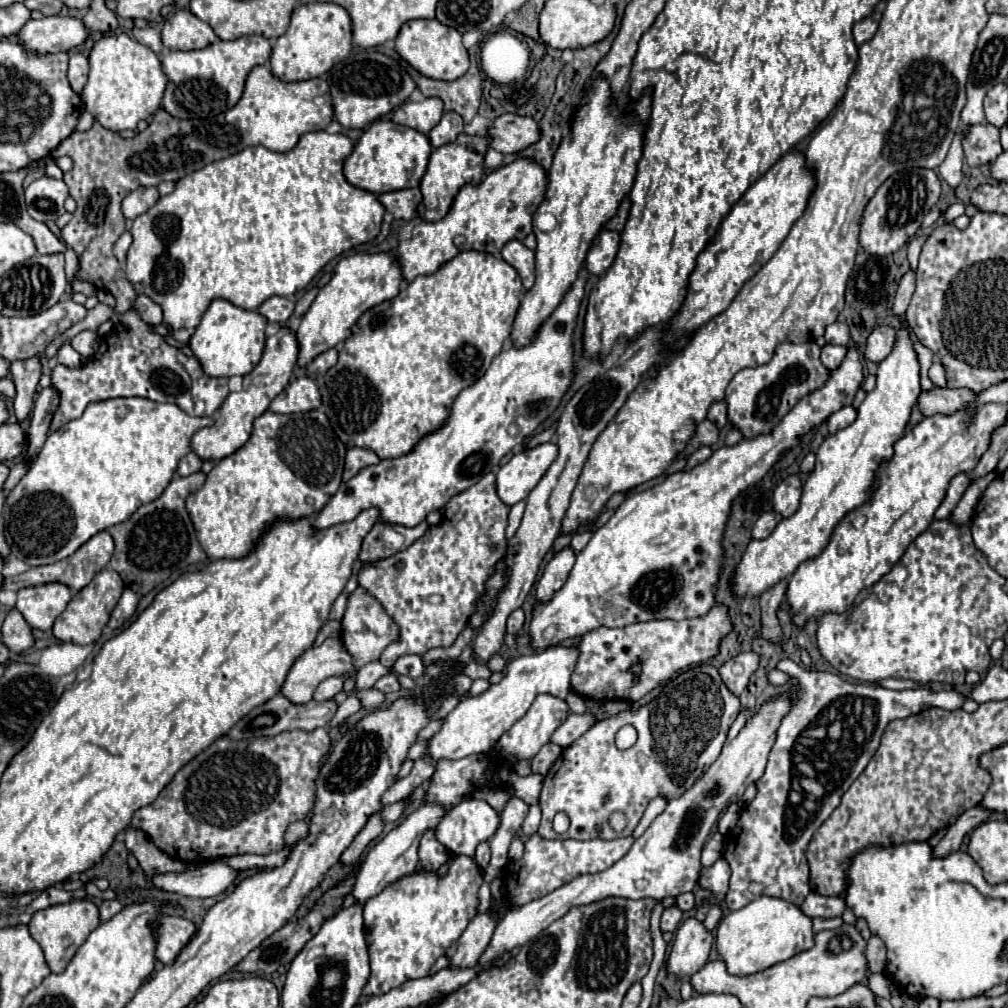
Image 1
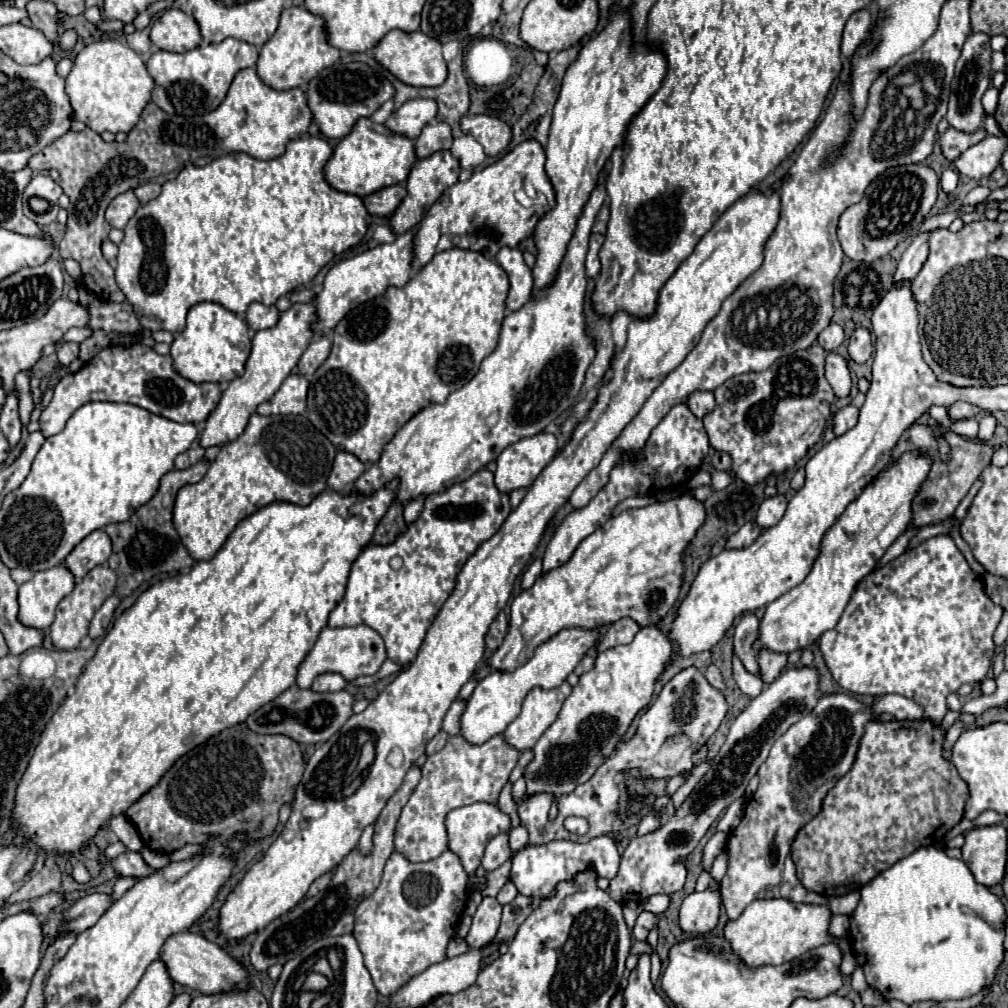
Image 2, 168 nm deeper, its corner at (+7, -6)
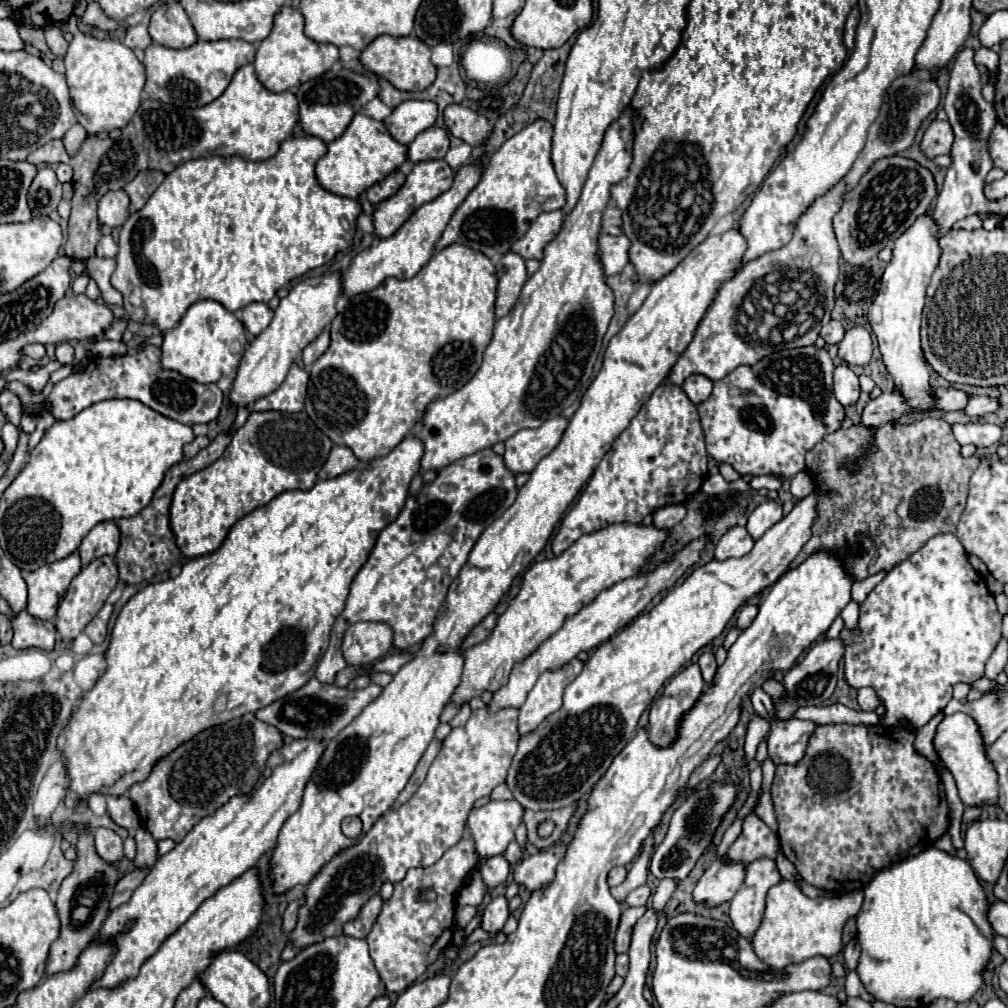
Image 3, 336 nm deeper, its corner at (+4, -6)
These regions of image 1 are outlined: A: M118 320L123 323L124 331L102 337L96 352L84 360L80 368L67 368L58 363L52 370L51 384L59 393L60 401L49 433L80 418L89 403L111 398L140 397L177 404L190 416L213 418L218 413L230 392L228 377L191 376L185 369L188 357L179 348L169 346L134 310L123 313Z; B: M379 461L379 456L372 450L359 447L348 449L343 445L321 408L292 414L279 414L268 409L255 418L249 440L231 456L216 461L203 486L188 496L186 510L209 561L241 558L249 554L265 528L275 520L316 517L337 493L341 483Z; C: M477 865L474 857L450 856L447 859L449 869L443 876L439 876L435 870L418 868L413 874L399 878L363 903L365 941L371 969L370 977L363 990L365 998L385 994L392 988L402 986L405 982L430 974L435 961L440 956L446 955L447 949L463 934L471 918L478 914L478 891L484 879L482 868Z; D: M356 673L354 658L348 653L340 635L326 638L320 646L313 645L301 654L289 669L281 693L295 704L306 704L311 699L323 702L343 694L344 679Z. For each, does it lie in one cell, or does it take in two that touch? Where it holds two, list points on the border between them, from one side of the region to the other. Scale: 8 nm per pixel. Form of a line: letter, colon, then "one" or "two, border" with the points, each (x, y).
A: one
B: two, border (348, 449), (343, 460), (342, 482)
C: one
D: two, border (345, 677), (337, 674), (326, 677), (316, 686), (313, 698)

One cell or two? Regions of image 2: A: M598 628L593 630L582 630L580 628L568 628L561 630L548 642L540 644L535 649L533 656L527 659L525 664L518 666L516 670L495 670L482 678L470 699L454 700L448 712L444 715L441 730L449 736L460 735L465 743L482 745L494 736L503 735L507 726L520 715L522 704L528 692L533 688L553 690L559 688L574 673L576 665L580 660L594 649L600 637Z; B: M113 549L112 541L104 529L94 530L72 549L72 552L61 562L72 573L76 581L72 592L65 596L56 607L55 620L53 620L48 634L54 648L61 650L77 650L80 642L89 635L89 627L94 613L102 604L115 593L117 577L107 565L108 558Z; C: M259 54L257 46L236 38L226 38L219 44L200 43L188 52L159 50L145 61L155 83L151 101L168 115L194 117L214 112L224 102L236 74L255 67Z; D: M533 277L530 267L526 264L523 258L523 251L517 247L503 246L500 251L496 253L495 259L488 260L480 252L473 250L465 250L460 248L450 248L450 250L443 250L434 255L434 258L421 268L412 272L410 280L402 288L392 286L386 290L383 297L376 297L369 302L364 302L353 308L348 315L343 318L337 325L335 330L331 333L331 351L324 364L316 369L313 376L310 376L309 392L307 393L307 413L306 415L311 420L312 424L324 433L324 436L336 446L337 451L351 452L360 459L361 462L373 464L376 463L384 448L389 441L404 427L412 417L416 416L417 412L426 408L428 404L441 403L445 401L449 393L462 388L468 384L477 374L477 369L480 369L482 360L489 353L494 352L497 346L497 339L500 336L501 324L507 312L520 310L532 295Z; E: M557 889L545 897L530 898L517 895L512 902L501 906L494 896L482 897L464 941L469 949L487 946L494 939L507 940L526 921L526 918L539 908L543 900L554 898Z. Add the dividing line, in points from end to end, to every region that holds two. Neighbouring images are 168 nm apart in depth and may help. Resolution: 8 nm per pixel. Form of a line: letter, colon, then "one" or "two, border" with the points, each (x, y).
A: two, border (465, 701), (458, 720), (459, 734)
B: two, border (106, 565), (96, 565), (82, 579), (76, 582)
C: one
D: two, border (495, 259), (509, 281), (509, 290), (505, 298), (505, 305), (508, 311)
E: two, border (503, 907), (502, 920), (496, 932), (496, 937)

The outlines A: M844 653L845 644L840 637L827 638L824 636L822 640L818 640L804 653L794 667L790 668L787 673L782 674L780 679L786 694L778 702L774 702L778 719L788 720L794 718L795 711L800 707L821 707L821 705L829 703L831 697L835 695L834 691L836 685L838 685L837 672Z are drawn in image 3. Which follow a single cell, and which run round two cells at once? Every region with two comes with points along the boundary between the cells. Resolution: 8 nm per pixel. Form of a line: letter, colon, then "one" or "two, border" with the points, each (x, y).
A: one

